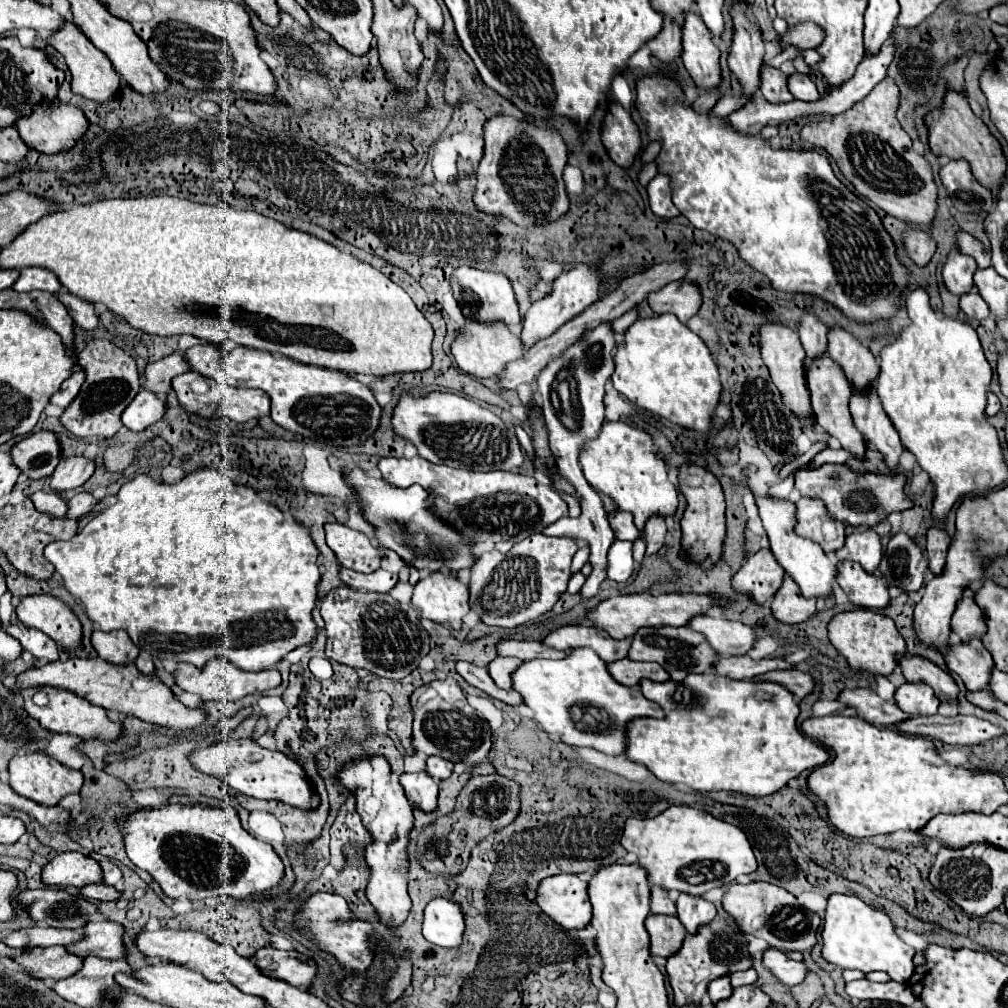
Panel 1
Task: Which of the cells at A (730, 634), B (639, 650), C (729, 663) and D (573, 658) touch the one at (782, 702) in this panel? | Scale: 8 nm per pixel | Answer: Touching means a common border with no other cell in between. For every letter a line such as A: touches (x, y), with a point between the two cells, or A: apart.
A: apart
B: touches (689, 675)
C: touches (730, 678)
D: touches (643, 716)

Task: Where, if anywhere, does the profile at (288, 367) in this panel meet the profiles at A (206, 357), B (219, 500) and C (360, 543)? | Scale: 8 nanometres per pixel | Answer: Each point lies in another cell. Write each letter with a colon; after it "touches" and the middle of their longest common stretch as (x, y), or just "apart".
A: touches (220, 364)
B: apart
C: apart

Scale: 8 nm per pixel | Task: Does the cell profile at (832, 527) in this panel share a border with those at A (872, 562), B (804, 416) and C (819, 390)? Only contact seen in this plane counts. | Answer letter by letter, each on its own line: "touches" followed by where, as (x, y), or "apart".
A: touches (841, 547)
B: apart
C: apart

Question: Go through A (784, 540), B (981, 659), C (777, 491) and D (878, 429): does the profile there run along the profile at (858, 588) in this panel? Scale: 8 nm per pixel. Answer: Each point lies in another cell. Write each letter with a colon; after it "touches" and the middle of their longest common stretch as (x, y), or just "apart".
A: touches (837, 572)
B: apart
C: apart
D: apart

